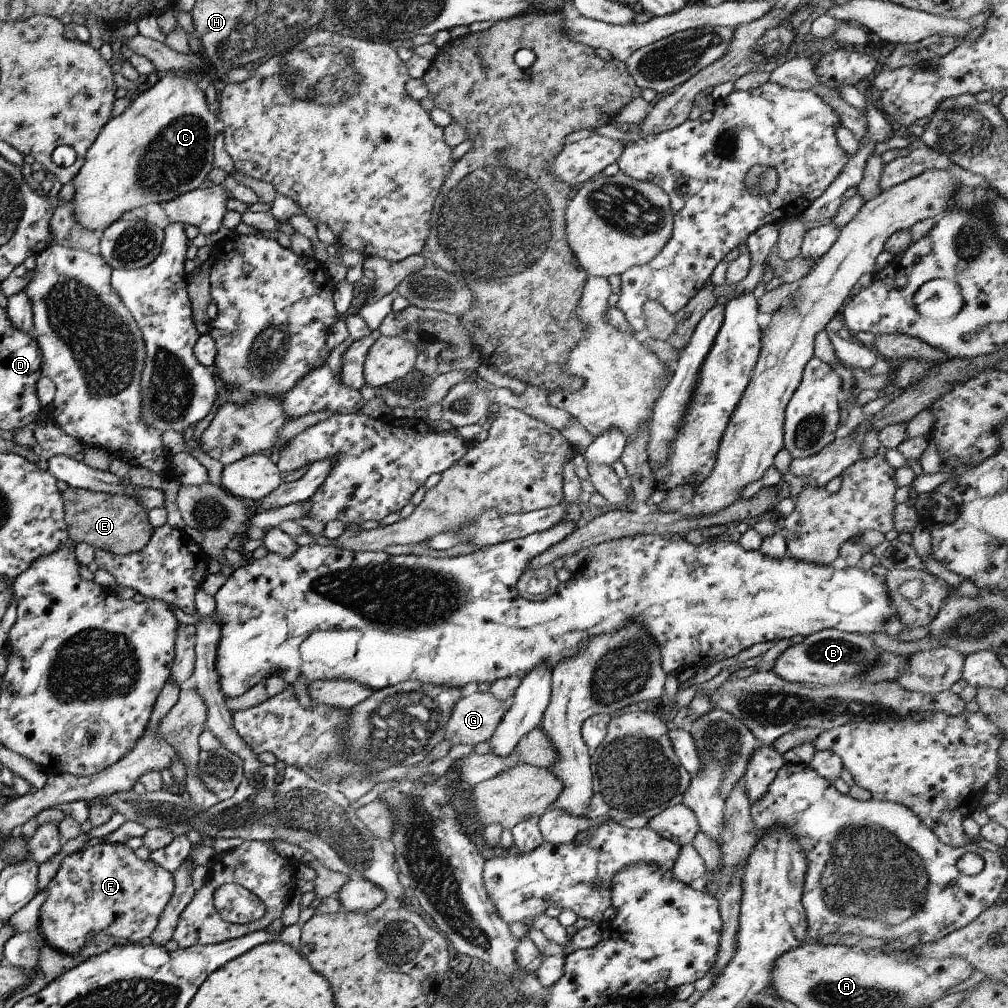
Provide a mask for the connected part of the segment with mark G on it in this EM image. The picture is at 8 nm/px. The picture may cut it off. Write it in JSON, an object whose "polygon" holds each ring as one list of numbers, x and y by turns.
{"polygon":[[474,692,454,702,448,719,444,724,443,739,449,742,450,747,457,744,479,744,485,742,493,734,499,719,506,711,508,703,500,701,491,696,488,692]]}

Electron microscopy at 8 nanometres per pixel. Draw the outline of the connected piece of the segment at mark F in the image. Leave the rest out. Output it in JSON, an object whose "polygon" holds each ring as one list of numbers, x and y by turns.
{"polygon":[[98,843,64,856,53,878,44,888,45,900,38,910,36,930,50,948,67,956,75,957,91,933,107,933,114,939,123,938,129,943,138,943,149,936,157,924,159,915,168,903,173,890,171,872,159,866,154,858,142,861,127,844]]}

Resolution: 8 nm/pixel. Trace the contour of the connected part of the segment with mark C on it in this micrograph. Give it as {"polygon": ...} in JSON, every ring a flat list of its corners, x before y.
{"polygon":[[166,73,164,76,160,76,159,80,153,84,148,90,141,92,130,105,121,112,121,114,115,115,100,128,97,133,95,140,88,146,85,151,83,164,79,167,77,174,70,180,73,184,73,194,72,194,72,215,76,220,76,223,83,227,84,229,94,231,97,228,107,228,112,222,115,222,121,216,126,216,129,210,137,208,137,206,147,206,147,204,159,204,169,202,186,192,196,189,203,179,206,178,209,171,212,169,212,142,214,141,214,136,217,133,217,128,219,127,219,120,217,116,214,115,213,111,208,108,205,103,205,97,203,91,199,90,197,83,200,76,195,73]]}

